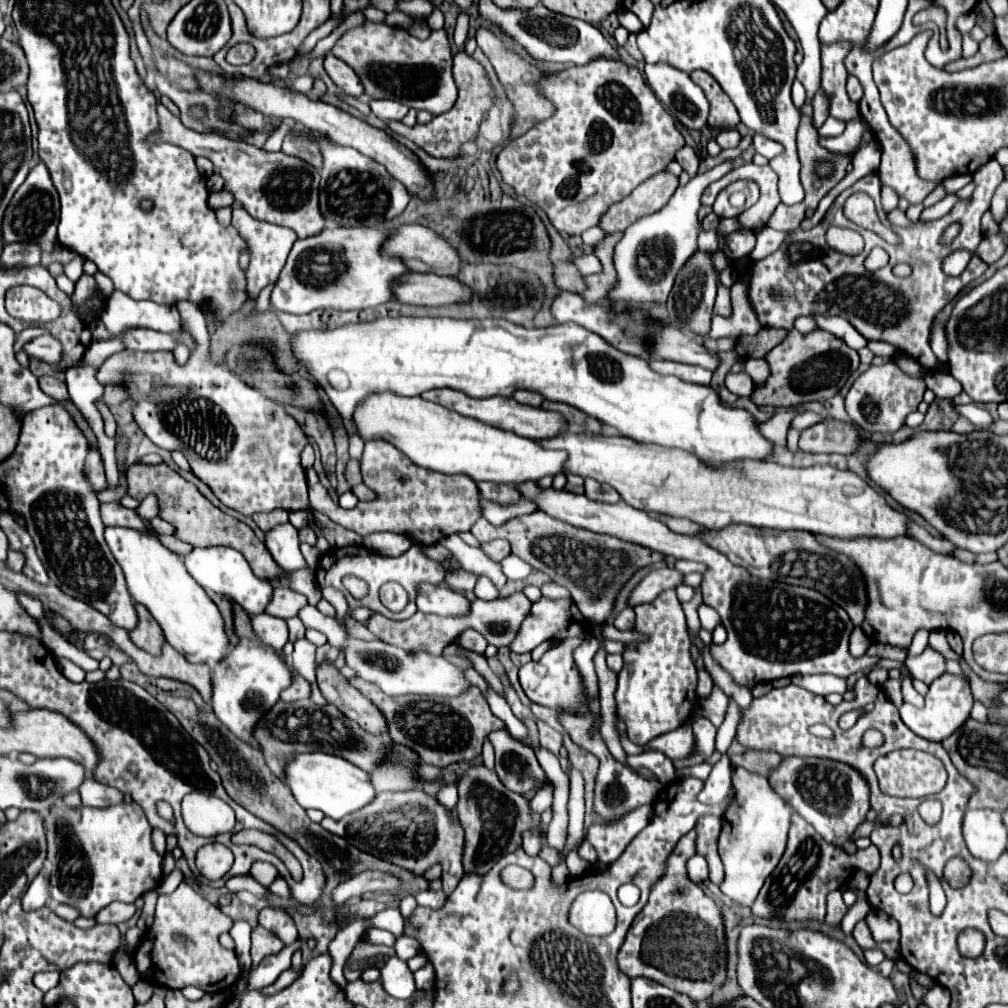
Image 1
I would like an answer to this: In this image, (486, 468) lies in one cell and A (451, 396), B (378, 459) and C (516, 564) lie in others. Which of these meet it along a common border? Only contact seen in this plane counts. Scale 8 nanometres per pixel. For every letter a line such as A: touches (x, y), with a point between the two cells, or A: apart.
A: touches (476, 418)
B: touches (418, 464)
C: apart

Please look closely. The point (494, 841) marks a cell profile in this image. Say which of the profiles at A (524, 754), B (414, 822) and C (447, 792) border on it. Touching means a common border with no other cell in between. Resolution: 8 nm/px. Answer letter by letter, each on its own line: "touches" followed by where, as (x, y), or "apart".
A: touches (504, 784)
B: touches (463, 847)
C: touches (457, 794)

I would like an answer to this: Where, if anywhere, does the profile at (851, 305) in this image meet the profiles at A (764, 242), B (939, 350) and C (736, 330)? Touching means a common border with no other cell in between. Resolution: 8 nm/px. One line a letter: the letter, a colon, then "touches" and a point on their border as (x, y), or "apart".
A: touches (771, 252)
B: touches (933, 353)
C: touches (750, 303)

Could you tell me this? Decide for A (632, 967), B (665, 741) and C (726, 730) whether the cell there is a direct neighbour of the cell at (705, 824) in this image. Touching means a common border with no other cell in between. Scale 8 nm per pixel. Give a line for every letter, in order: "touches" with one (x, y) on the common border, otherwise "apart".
A: touches (694, 841)
B: apart
C: apart

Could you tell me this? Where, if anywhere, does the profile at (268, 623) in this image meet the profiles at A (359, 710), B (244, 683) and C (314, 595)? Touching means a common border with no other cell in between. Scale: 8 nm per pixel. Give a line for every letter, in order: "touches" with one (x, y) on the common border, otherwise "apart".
A: apart
B: touches (268, 647)
C: apart

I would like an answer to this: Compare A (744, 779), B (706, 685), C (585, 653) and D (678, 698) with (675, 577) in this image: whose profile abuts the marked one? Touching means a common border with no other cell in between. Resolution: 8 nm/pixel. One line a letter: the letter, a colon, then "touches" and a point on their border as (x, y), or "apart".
A: apart
B: apart
C: apart
D: touches (656, 595)

